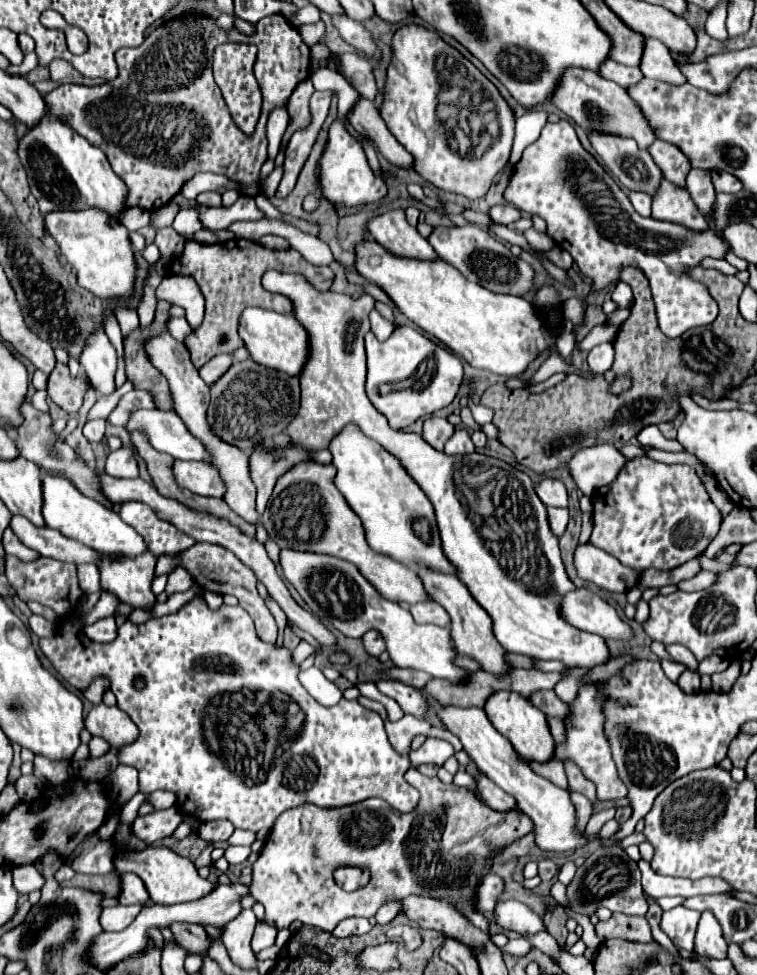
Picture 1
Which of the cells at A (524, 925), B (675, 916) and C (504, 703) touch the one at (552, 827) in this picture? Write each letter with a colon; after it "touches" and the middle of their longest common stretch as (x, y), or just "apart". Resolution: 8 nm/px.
A: apart
B: apart
C: touches (499, 732)

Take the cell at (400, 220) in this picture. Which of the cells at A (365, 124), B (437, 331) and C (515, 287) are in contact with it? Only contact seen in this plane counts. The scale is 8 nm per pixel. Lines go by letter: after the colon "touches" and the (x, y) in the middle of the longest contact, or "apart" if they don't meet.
A: apart
B: touches (396, 254)
C: touches (432, 247)

